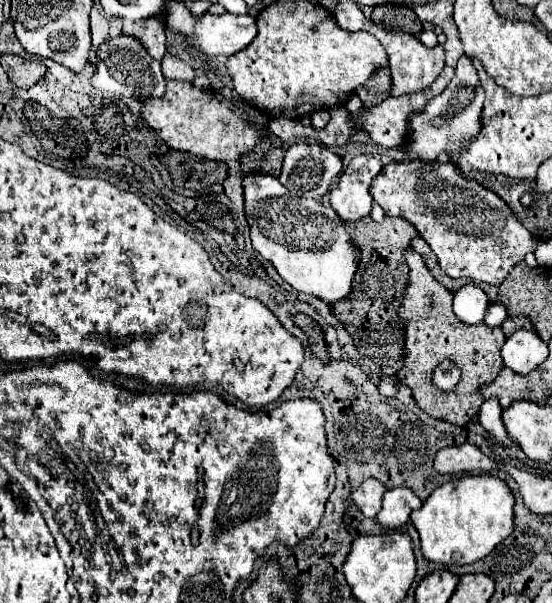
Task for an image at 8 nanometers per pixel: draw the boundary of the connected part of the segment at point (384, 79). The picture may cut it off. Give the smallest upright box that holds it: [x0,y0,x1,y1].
[355,69,391,109]

